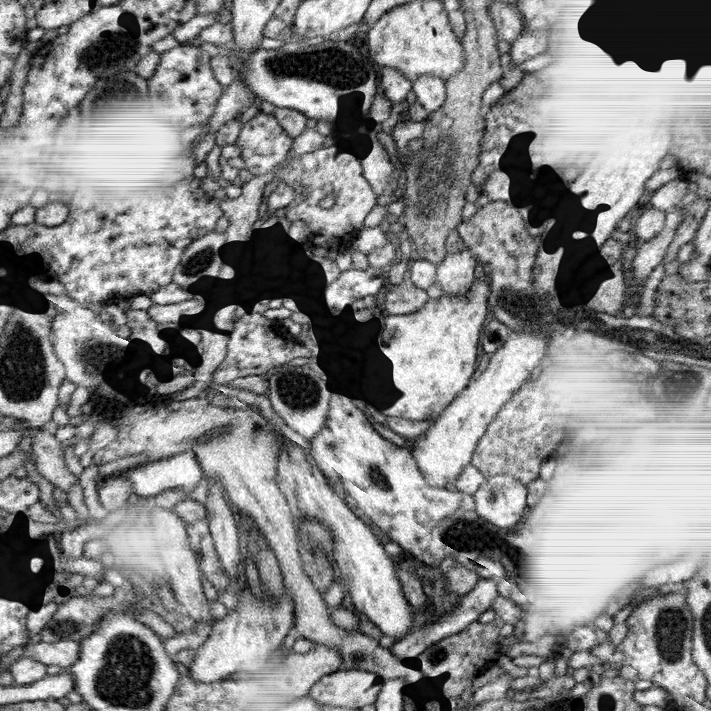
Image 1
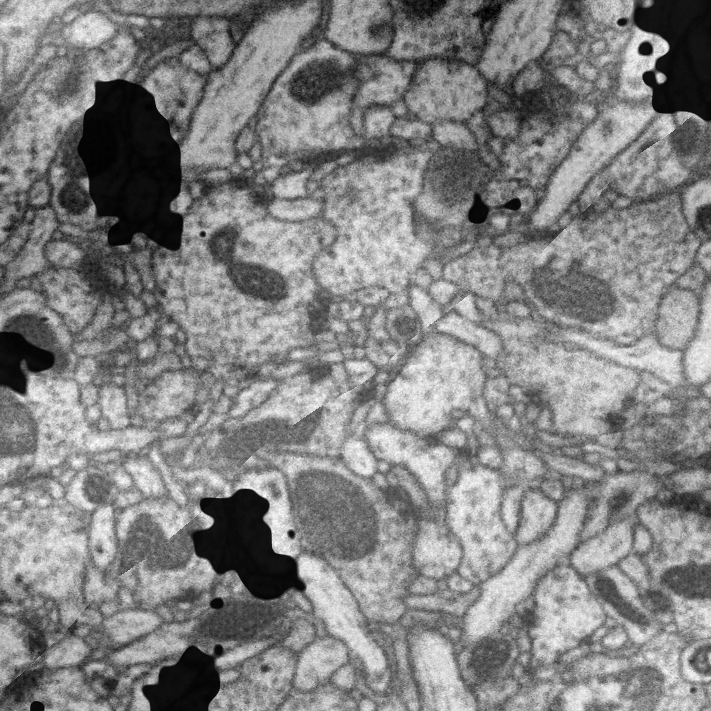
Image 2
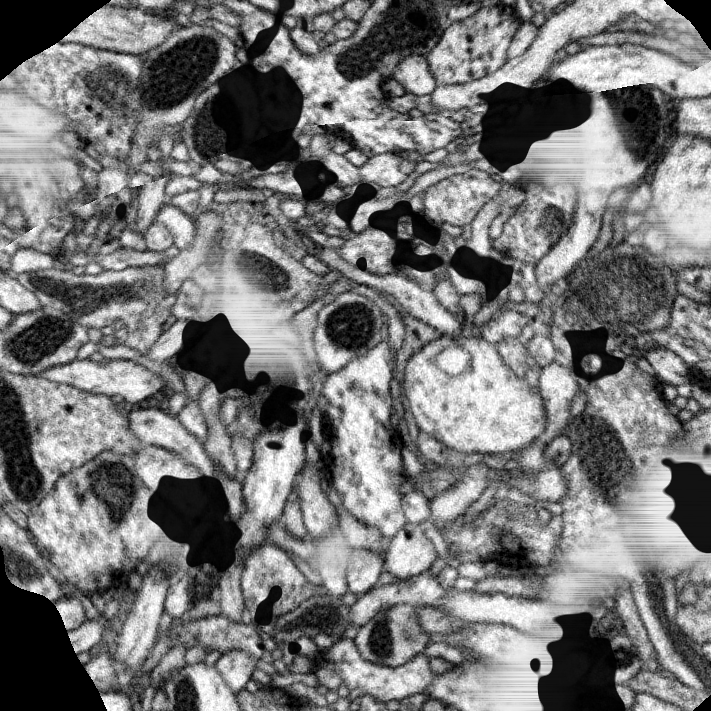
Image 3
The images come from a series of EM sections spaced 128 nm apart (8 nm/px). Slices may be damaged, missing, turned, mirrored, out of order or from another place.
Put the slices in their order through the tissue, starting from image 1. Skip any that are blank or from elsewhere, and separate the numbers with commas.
1, 3, 2

